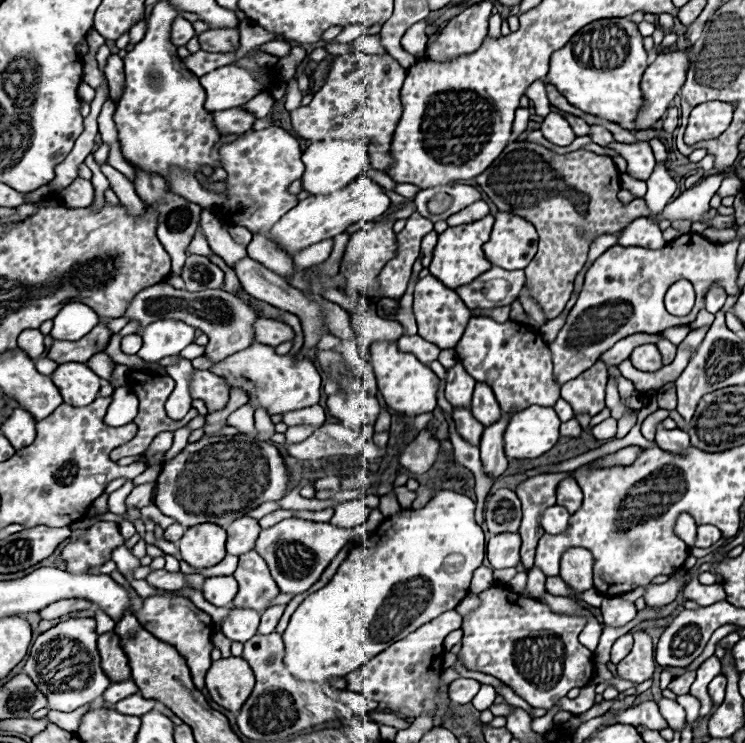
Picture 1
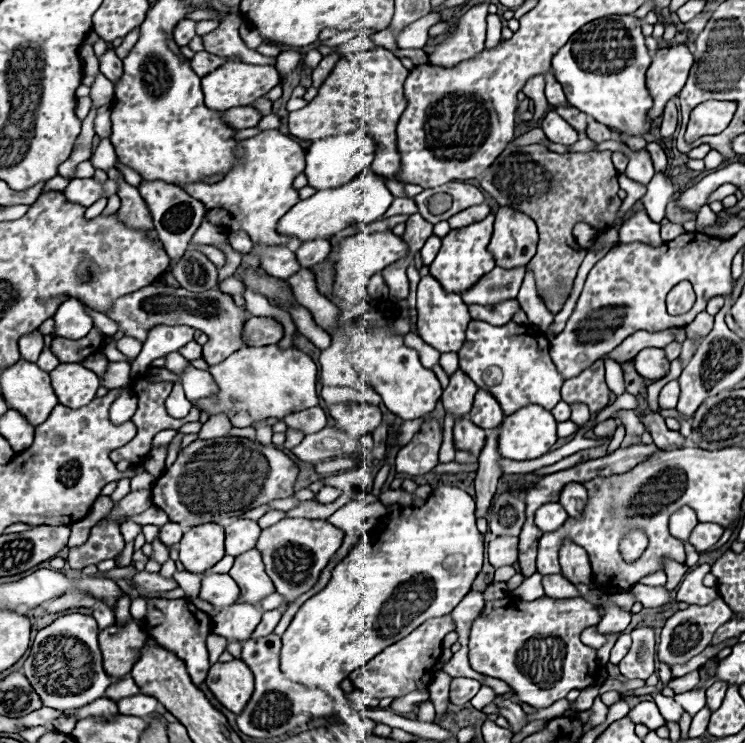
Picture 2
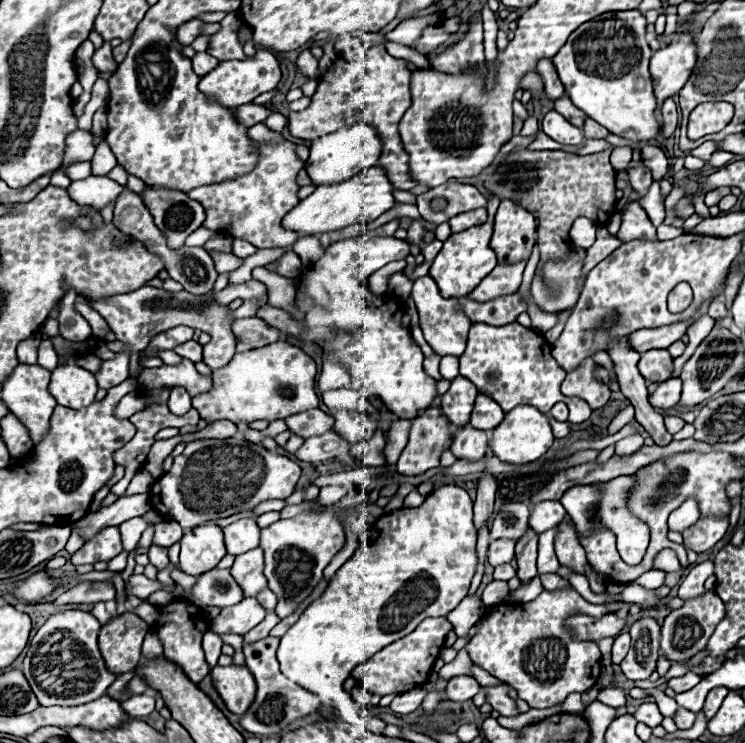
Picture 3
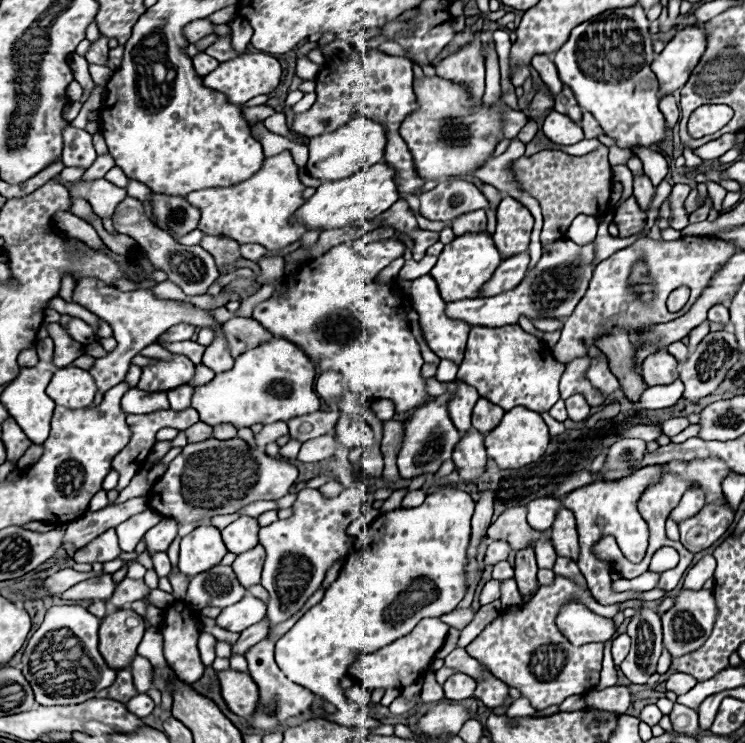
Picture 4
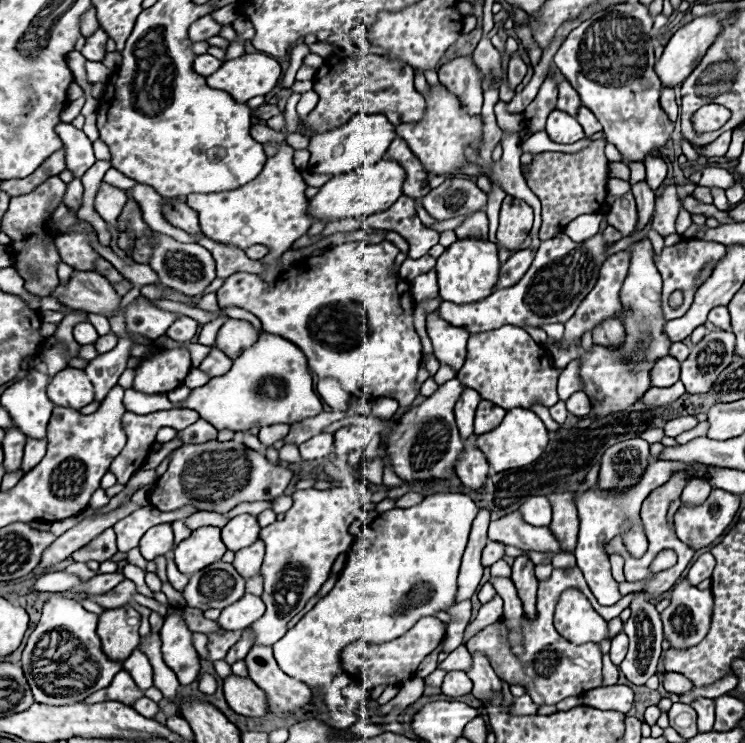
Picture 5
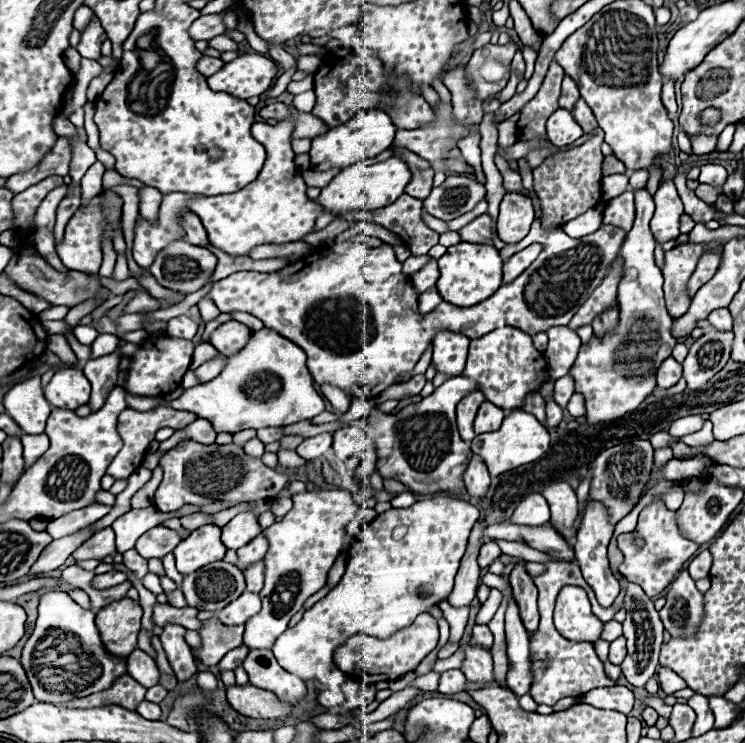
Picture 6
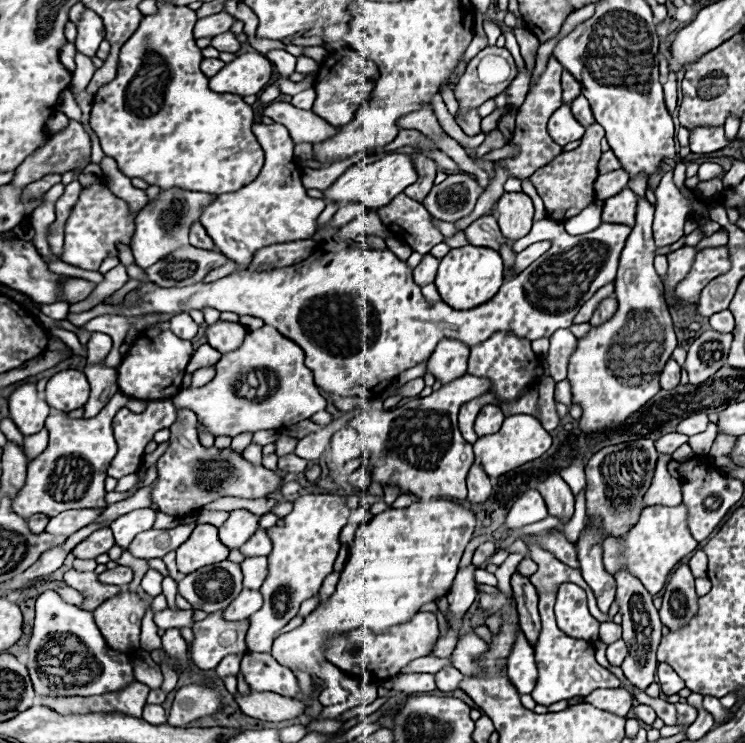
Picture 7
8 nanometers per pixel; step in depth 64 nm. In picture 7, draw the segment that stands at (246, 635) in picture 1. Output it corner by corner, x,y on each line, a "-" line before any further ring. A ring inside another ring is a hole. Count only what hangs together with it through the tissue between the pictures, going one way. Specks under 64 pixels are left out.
244,588
240,592
240,596
236,596
236,600
232,600
232,604
228,608
224,608
224,618
226,620
244,620
244,618
250,618
256,610
260,610
260,606
262,606
260,592

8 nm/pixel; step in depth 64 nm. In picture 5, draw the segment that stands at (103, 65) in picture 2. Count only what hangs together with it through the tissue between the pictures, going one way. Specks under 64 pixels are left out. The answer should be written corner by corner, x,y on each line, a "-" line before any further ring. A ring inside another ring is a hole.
98,28
92,36
86,38
86,44
82,48
82,54
86,60
92,60
92,62
102,62
104,54
106,54
106,40
108,40
108,34

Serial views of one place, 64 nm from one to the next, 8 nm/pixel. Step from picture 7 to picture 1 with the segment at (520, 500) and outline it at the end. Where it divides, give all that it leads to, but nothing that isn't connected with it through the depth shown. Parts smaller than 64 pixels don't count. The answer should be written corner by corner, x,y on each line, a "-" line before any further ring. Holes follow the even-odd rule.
556,504
556,506
546,508
542,512
540,520
542,520
544,532
548,532
548,534
560,534
560,532
564,532
564,528
568,528
570,514
568,514
568,510
564,506

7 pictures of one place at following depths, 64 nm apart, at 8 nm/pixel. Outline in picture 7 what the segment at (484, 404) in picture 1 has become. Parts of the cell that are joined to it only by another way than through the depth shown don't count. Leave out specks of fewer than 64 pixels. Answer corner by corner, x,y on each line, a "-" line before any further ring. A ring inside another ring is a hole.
484,406
476,418
476,424
474,424
474,430
478,436
484,436
484,434
492,434
492,432
498,432
500,430
500,424
504,422
504,414
500,408
496,406

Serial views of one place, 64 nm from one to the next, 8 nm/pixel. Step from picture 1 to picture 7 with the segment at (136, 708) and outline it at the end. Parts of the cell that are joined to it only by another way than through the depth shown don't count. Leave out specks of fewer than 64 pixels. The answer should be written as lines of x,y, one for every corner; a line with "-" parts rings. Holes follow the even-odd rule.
146,704
142,718
148,720
148,724
166,724
168,722
168,716
166,716
164,708
156,706
156,704

